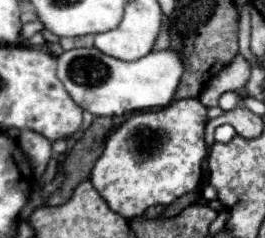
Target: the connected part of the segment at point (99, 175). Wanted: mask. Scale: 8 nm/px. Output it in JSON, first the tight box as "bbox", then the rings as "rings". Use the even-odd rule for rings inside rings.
{"bbox":[91,99,207,221],"rings":[[[179,99],[157,111],[131,113],[107,139],[103,155],[97,159],[91,171],[91,183],[105,199],[111,211],[119,213],[127,221],[143,215],[153,205],[169,205],[177,197],[197,189],[201,179],[201,163],[207,155],[207,145],[203,141],[207,123],[207,107],[199,99]]]}

